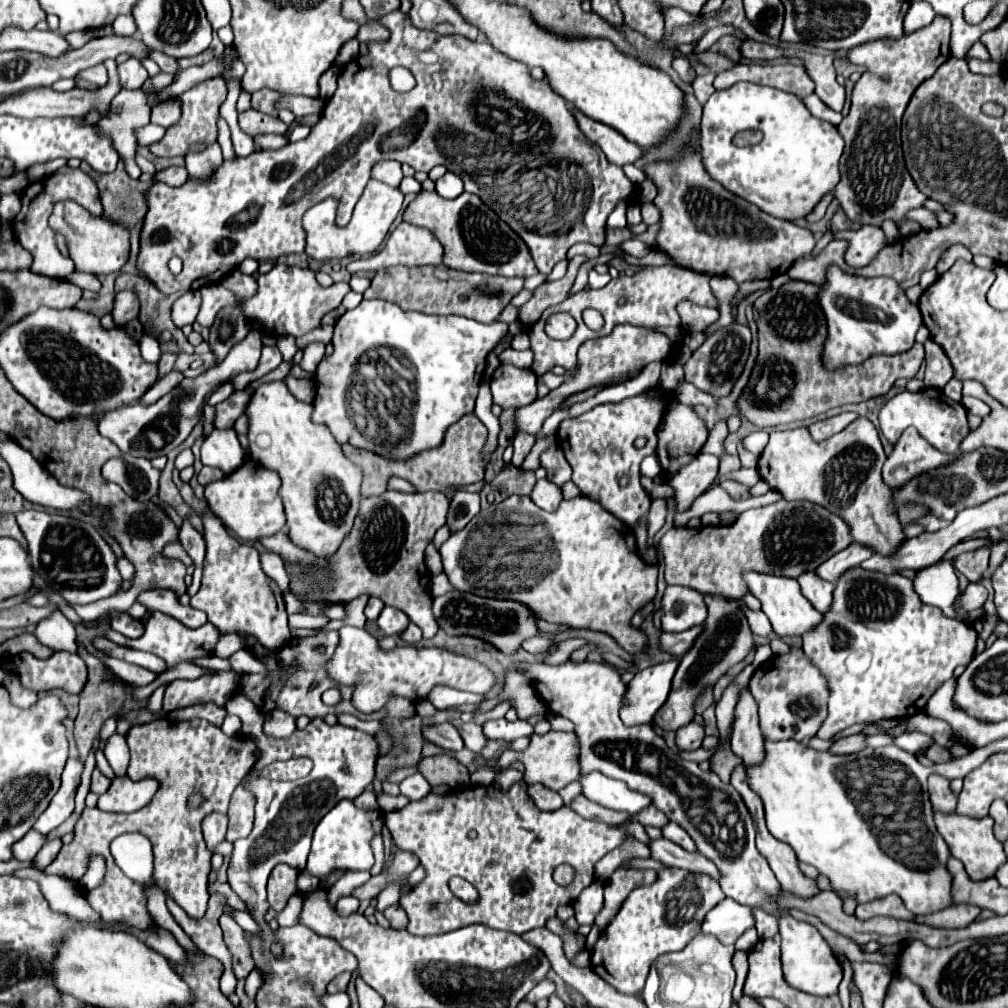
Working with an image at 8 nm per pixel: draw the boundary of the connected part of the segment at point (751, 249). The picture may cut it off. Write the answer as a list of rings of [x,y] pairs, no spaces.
[[[687,153],[673,163],[653,163],[647,167],[647,173],[659,187],[653,201],[661,209],[661,231],[655,249],[665,251],[687,269],[731,275],[737,283],[747,279],[773,279],[817,245],[817,237],[811,229],[763,213],[759,207],[713,181],[695,153]]]

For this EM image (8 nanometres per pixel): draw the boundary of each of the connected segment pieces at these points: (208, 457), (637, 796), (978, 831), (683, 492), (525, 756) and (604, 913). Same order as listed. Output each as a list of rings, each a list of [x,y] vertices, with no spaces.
[[[213,429],[201,445],[201,463],[219,467],[223,473],[233,473],[243,463],[243,449],[235,429]]]
[[[581,773],[579,775],[581,791],[589,801],[595,801],[603,807],[625,811],[625,813],[637,813],[649,805],[653,805],[651,797],[627,789],[621,781],[603,777],[601,773]]]
[[[935,813],[935,823],[937,823],[939,833],[947,841],[951,855],[957,857],[959,861],[963,861],[965,871],[973,881],[983,881],[983,879],[995,877],[997,869],[1007,861],[1007,853],[1003,849],[1003,843],[993,833],[991,817],[971,819],[971,817],[961,817],[957,813],[951,813],[951,815]]]
[[[697,455],[695,461],[677,469],[677,473],[665,479],[675,489],[675,515],[685,513],[693,501],[715,481],[719,471],[719,459],[715,455]]]
[[[549,731],[547,735],[531,735],[531,745],[525,751],[506,750],[495,765],[495,771],[508,768],[512,762],[521,761],[525,765],[525,783],[541,783],[547,789],[559,791],[567,783],[577,779],[579,773],[579,739],[571,733],[559,733],[559,731]]]
[[[617,869],[604,887],[604,906],[595,919],[595,924],[603,931],[611,922],[623,901],[627,899],[629,891],[643,883],[651,883],[657,877],[657,871],[641,871],[641,869]]]

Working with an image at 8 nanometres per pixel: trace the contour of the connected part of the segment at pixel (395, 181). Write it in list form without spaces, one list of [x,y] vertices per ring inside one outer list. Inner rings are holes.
[[[381,161],[373,167],[373,179],[379,179],[391,187],[399,187],[403,173],[399,161]]]

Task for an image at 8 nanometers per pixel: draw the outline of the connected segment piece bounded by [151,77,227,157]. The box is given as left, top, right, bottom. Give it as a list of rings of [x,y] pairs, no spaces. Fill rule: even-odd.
[[[213,79],[213,81],[203,81],[195,89],[189,89],[181,95],[183,99],[183,115],[179,125],[173,125],[167,129],[165,137],[161,143],[151,145],[151,153],[159,157],[175,157],[175,155],[185,155],[189,151],[199,151],[205,145],[213,143],[217,139],[217,117],[219,117],[219,107],[227,97],[227,85],[223,79]]]

